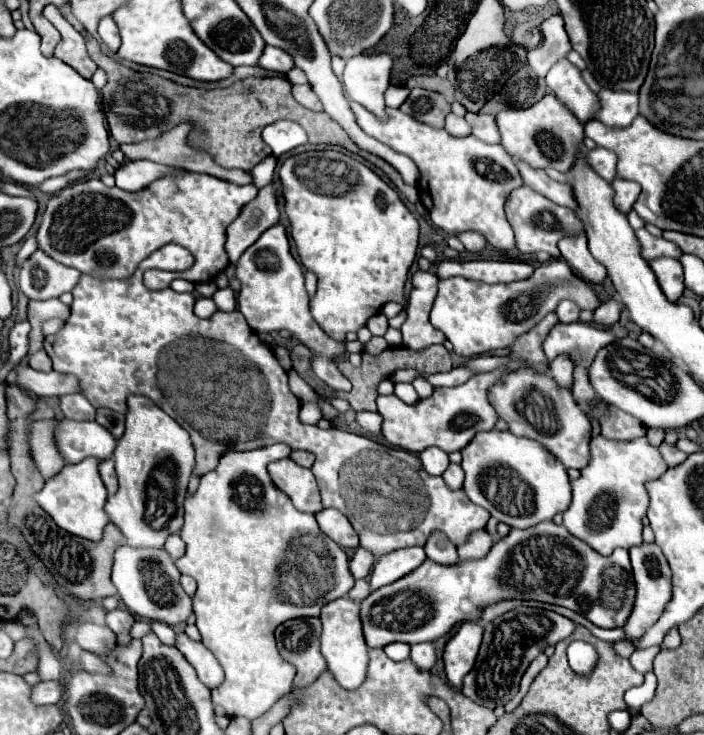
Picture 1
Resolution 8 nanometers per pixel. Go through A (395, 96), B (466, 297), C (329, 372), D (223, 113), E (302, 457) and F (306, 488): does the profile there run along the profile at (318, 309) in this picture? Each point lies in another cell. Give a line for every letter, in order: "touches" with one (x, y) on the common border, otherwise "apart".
A: apart
B: apart
C: touches (320, 327)
D: touches (401, 197)
E: apart
F: apart

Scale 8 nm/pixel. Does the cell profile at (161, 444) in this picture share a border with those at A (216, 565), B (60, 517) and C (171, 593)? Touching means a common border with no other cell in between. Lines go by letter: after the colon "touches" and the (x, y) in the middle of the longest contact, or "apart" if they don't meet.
A: touches (183, 516)
B: touches (104, 510)
C: touches (143, 547)

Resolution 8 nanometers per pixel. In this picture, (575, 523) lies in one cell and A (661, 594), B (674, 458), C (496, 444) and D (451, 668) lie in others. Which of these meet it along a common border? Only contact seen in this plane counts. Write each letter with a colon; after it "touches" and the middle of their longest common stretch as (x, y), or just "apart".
A: touches (635, 546)
B: touches (662, 458)
C: touches (571, 497)
D: apart

